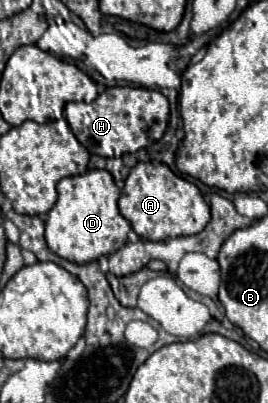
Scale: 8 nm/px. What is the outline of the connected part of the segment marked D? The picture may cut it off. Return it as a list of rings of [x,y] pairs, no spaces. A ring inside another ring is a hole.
[[[93,169],[89,173],[61,179],[57,185],[59,199],[45,221],[45,241],[59,257],[87,265],[103,255],[111,255],[127,243],[131,223],[119,213],[119,189],[109,171]]]

